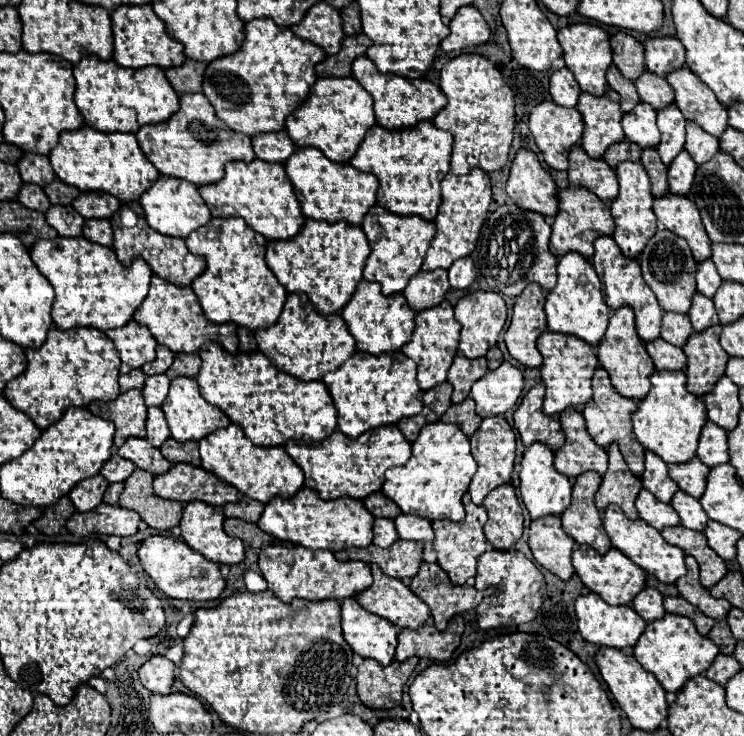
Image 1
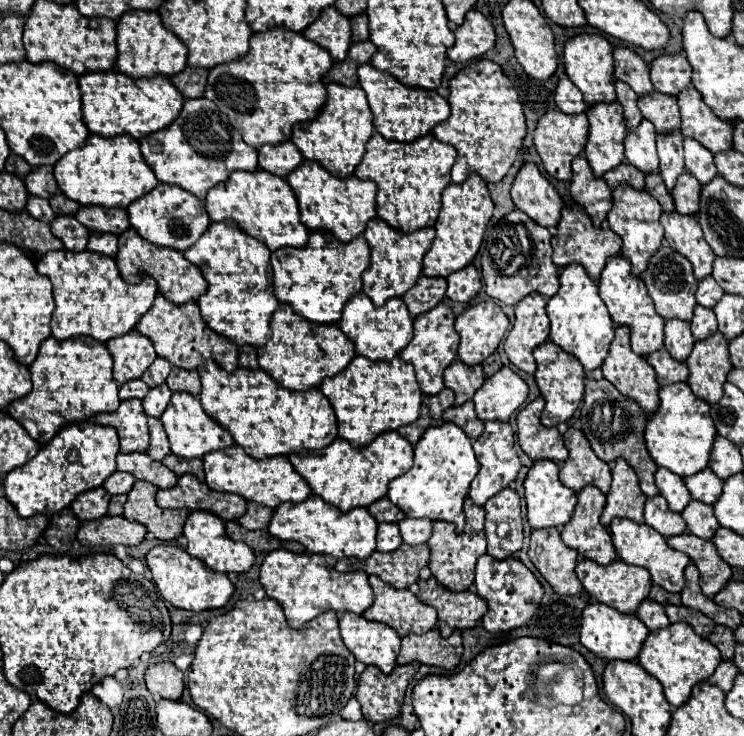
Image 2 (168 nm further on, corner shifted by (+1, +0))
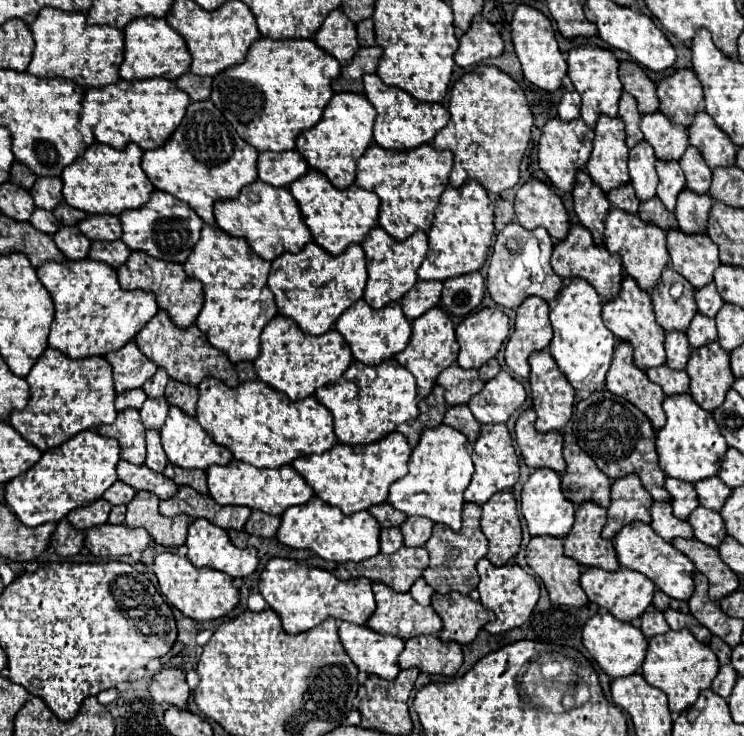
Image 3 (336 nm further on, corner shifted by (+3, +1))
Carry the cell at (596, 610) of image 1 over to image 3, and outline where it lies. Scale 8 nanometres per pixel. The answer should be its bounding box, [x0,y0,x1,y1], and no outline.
[583,611,647,679]

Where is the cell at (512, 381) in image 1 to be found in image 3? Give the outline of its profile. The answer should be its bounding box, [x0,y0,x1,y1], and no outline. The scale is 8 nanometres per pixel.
[469,371,525,423]

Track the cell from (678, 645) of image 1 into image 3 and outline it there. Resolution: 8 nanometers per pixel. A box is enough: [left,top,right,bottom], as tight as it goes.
[643,631,719,713]

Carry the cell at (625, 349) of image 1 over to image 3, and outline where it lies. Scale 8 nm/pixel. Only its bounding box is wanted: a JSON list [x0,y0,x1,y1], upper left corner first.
[605,343,665,429]

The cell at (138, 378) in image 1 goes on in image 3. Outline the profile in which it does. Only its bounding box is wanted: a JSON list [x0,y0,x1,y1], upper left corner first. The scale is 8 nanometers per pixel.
[115,389,147,411]

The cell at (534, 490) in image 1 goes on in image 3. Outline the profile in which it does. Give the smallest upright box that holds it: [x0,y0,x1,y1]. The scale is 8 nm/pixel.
[521,469,575,537]

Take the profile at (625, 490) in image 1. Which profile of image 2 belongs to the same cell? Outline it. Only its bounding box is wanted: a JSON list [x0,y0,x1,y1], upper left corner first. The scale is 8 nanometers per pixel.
[601,460,647,528]

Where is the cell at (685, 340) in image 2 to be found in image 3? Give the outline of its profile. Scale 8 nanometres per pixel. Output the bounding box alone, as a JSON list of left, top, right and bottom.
[665,331,691,369]

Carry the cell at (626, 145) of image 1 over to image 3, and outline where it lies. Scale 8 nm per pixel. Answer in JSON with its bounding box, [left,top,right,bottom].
[607,183,639,211]

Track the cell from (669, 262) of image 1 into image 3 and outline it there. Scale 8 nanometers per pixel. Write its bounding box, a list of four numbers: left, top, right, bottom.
[651,267,697,331]

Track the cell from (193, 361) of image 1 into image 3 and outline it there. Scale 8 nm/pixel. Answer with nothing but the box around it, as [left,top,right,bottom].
[165,379,197,415]

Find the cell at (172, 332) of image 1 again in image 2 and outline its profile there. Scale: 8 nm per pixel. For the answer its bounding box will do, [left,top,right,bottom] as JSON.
[135,294,237,372]

